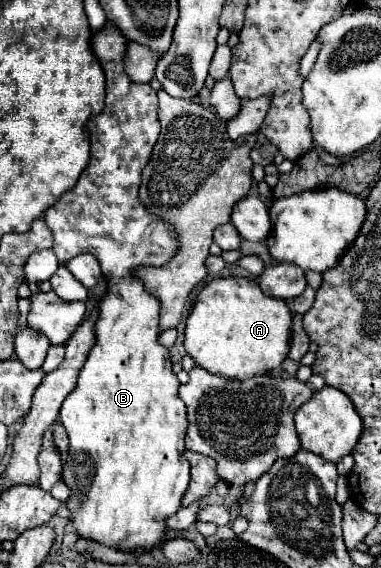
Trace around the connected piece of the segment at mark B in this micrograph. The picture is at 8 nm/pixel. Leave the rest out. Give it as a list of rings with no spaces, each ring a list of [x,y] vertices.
[[[107,20],[101,30],[95,30],[91,34],[91,48],[93,48],[93,54],[97,56],[97,60],[99,60],[99,64],[103,68],[105,90],[107,90],[103,112],[93,116],[89,120],[89,124],[87,124],[89,140],[91,140],[91,160],[89,160],[89,166],[85,168],[85,172],[79,176],[77,184],[71,190],[67,190],[51,208],[45,210],[45,222],[47,222],[49,230],[53,232],[53,252],[57,254],[57,258],[73,258],[77,254],[89,252],[99,260],[101,270],[103,270],[105,280],[107,280],[107,292],[99,300],[99,316],[97,316],[97,322],[95,322],[95,344],[87,354],[87,360],[85,360],[85,364],[83,364],[83,368],[81,368],[81,372],[77,376],[77,384],[75,384],[73,392],[69,392],[69,396],[63,400],[63,406],[59,410],[61,424],[65,426],[67,436],[69,436],[69,456],[67,456],[67,464],[65,464],[65,470],[63,470],[63,482],[71,488],[71,498],[67,500],[67,508],[71,510],[71,522],[75,524],[79,536],[89,538],[89,540],[97,540],[103,546],[115,546],[119,550],[135,552],[135,550],[149,550],[149,548],[155,548],[155,546],[161,544],[163,532],[167,530],[165,518],[169,518],[171,514],[175,514],[181,508],[181,498],[183,498],[183,494],[187,490],[187,484],[189,484],[189,462],[183,456],[185,454],[183,440],[185,440],[185,432],[187,432],[187,416],[185,416],[185,404],[177,394],[179,380],[177,380],[177,376],[175,376],[175,372],[171,368],[173,364],[171,364],[169,348],[159,342],[159,334],[161,334],[159,332],[159,308],[161,306],[159,306],[159,300],[145,290],[143,282],[135,274],[137,268],[141,268],[141,266],[163,266],[163,264],[171,262],[171,258],[177,252],[179,242],[177,242],[175,226],[169,224],[169,222],[163,222],[157,216],[153,216],[139,200],[141,170],[147,166],[149,154],[153,152],[153,146],[155,146],[155,142],[159,138],[159,132],[161,132],[161,126],[159,126],[159,120],[157,120],[157,92],[149,84],[133,82],[127,76],[127,72],[125,72],[127,40],[125,40],[125,36],[121,36],[121,30],[117,30],[115,22]]]

